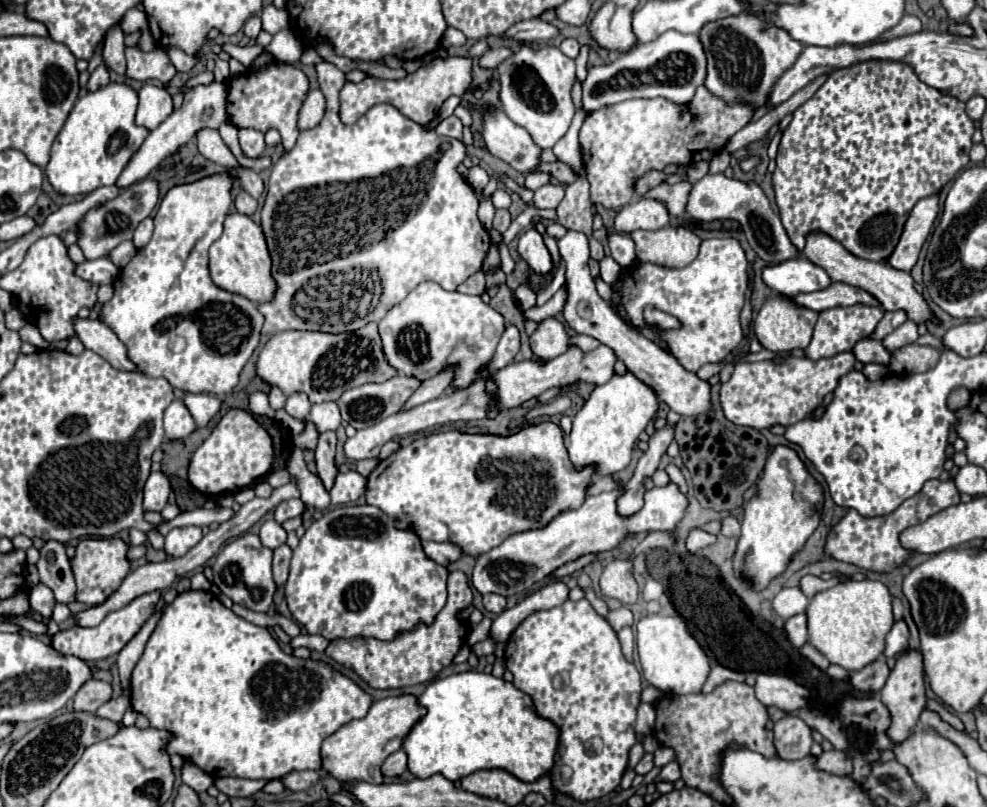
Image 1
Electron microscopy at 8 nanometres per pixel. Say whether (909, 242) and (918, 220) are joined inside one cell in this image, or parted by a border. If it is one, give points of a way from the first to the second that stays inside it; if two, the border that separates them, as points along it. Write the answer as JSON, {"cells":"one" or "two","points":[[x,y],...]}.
{"cells":"one","points":[[910,231]]}

